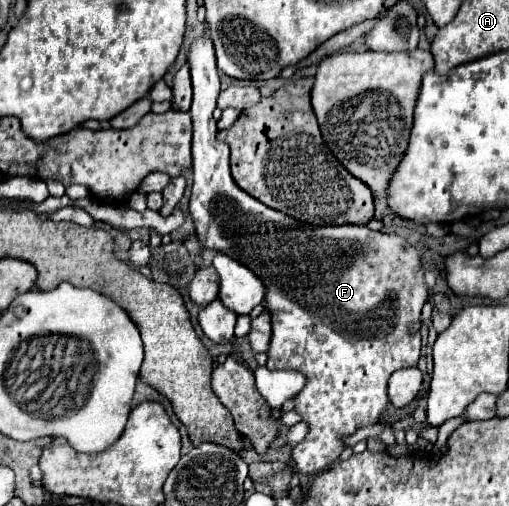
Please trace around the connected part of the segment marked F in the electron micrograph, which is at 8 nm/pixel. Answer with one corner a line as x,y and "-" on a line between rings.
205,34
203,38
195,40
191,44
189,50
189,66
191,66
191,80
193,80
193,104
191,104
191,118
193,118
193,194
191,194
191,202
189,202
189,214
195,220
195,228
197,228
197,238
201,242
203,248
213,248
219,250
223,254
229,254
231,258
243,262
245,266
249,266
267,286
267,308
271,310
271,322
273,322
273,338
271,338
271,348
269,348
269,362
267,368
277,370
277,368
285,368
285,370
299,370
301,374
305,374
307,378
307,386
299,392
299,396
295,398
295,412
299,412
303,416
303,420
309,424
309,434
305,436
303,442
299,442
293,450
293,462
297,472
301,474
317,474
321,470
325,470
329,464
333,464
339,454
343,452
343,436
353,434
355,430
375,424
379,420
379,416
383,414
385,406
389,404
387,398
387,380
395,370
401,368
411,368
417,366
419,360
419,350
421,350
421,336
411,336
407,332
407,324
411,320
419,320
421,318
421,308
427,302
427,286
423,280
423,268
421,268
421,260
417,250
401,236
397,234
383,234
383,232
373,232
367,226
357,226
357,224
343,224
343,226
309,226
303,224
291,216
285,216
283,212
277,212
269,206
265,206
263,202
255,200
253,196
249,196
247,192
243,192
231,178
231,170
229,170
229,146
225,142
217,140
217,124
213,120
213,110
217,106
217,96
219,96
219,70
217,70
217,62
215,62
215,50
211,44
209,34

